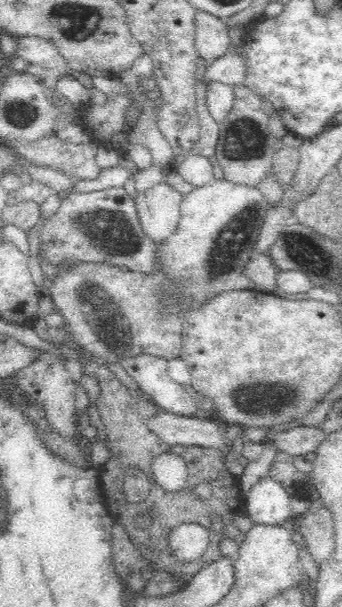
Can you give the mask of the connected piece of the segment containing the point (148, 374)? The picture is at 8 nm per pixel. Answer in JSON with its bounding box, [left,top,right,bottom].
[119,354,201,416]

